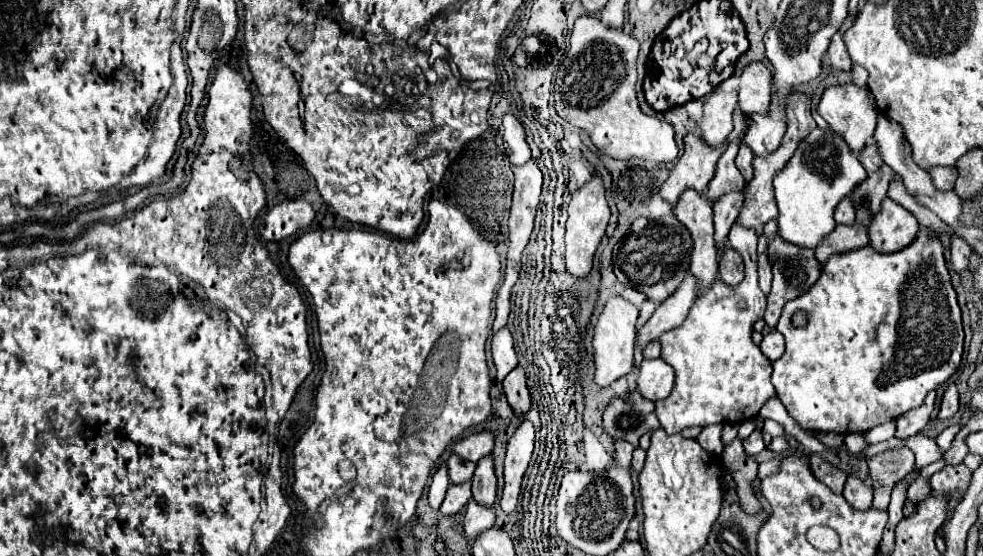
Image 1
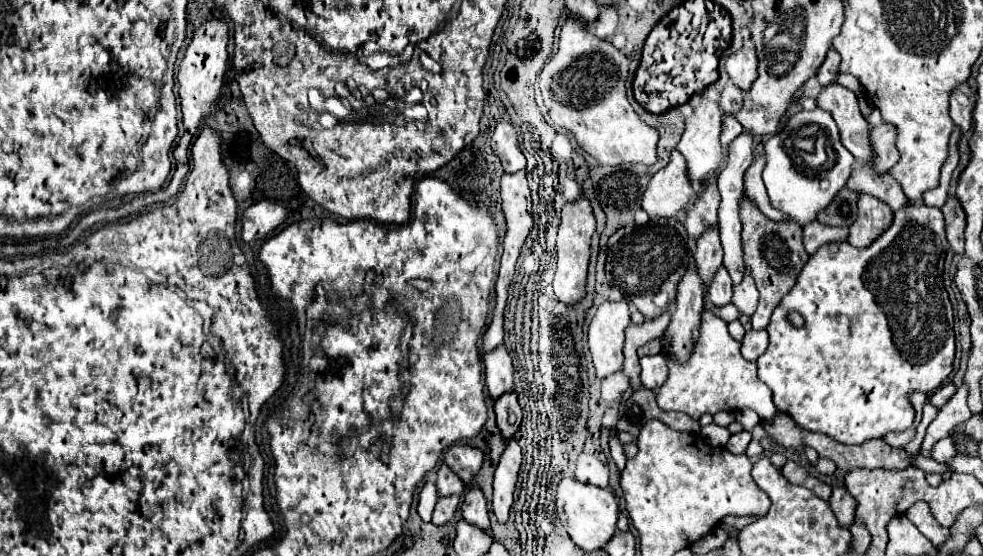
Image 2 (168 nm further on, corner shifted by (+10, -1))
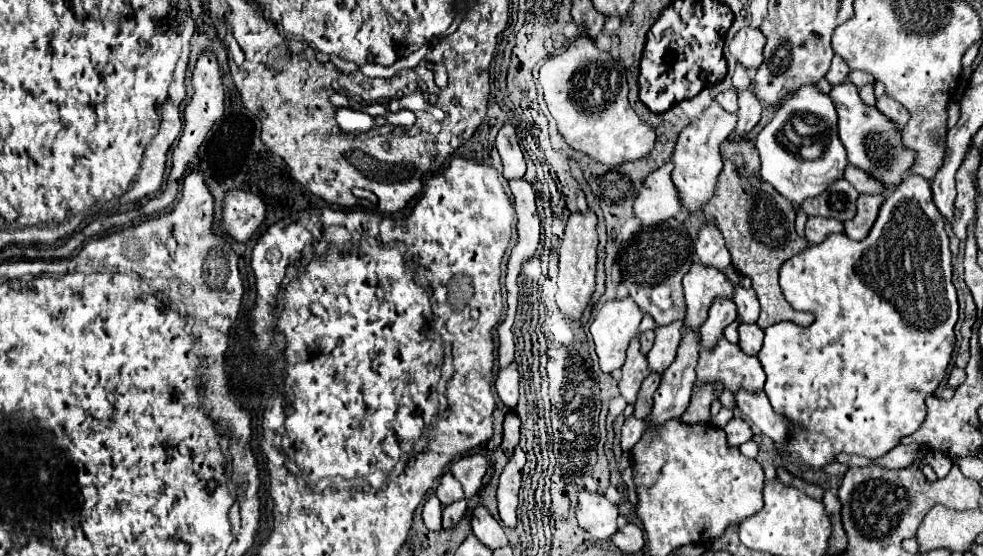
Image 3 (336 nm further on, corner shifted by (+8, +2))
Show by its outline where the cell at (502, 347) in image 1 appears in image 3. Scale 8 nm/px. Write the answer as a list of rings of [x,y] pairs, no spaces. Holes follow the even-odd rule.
[[[511,363],[505,369],[499,369],[495,389],[499,399],[505,403],[505,407],[513,409],[517,405],[519,397],[519,375],[517,375],[517,363]]]

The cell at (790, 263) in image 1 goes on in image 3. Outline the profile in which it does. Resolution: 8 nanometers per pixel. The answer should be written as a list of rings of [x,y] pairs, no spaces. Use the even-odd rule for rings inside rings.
[[[743,139],[723,141],[723,169],[715,197],[705,205],[705,221],[711,221],[723,235],[733,259],[733,267],[751,279],[751,285],[761,303],[761,317],[757,325],[767,329],[781,321],[793,321],[807,327],[815,317],[811,313],[797,312],[787,303],[779,287],[779,267],[789,257],[801,253],[809,243],[795,233],[795,207],[781,193],[775,193],[767,181],[759,177],[759,155],[753,143]]]

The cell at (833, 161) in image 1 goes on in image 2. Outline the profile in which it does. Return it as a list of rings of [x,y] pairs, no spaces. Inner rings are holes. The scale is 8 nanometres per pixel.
[[[821,108],[801,110],[791,116],[785,128],[773,134],[763,148],[767,156],[763,182],[771,204],[787,216],[787,222],[797,222],[799,226],[817,220],[817,214],[845,188],[855,164],[853,154],[839,140],[835,120]]]

